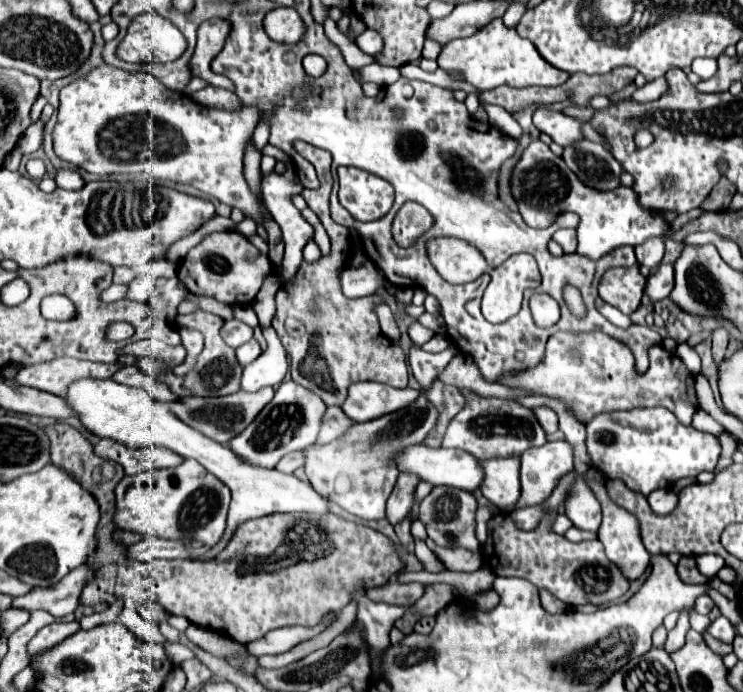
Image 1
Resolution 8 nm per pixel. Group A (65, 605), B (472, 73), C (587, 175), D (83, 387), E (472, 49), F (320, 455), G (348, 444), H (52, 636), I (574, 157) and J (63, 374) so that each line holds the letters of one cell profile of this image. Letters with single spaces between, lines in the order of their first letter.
A
B E
C I
D
F G
H
J

